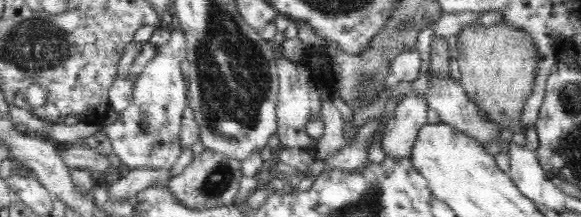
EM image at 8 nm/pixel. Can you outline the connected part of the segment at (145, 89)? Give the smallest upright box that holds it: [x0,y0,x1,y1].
[100,29,188,170]

